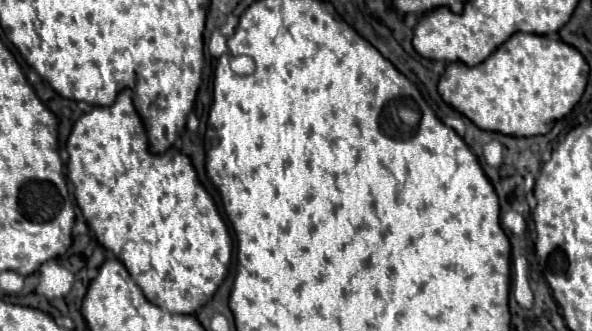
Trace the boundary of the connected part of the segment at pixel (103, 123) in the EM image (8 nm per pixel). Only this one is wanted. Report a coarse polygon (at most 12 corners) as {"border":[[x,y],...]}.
{"border":[[132,91],[70,131],[96,241],[194,315],[232,239],[190,159],[148,151]]}

